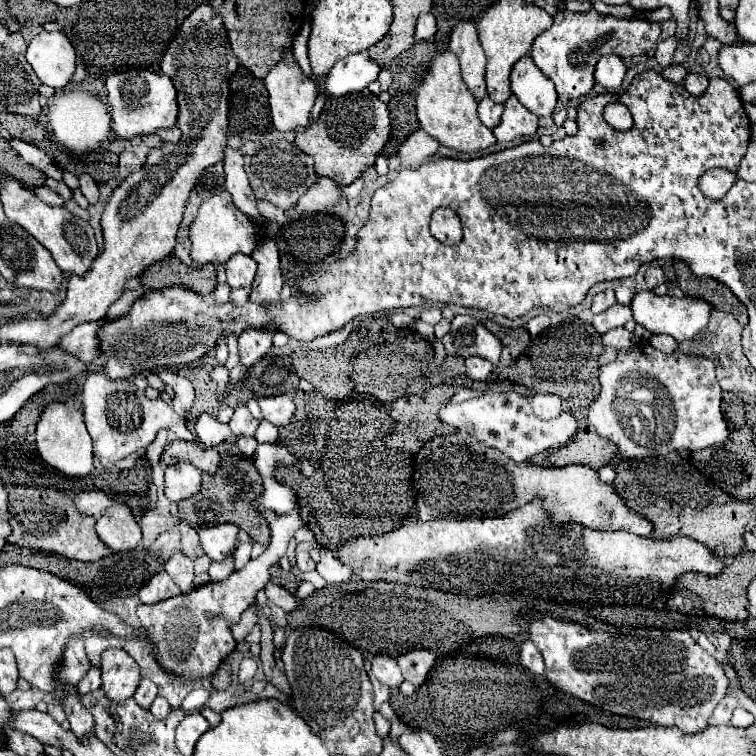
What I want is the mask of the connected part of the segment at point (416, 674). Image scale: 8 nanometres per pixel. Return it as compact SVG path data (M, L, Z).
M409 650L397 658L397 664L403 672L403 678L415 686L423 684L429 670L435 664L437 654L431 650Z

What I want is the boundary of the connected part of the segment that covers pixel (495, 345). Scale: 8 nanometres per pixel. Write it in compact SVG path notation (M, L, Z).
M455 316L451 322L451 330L441 338L447 354L469 358L479 356L493 364L499 362L501 342L495 334L491 334L479 320L473 316Z

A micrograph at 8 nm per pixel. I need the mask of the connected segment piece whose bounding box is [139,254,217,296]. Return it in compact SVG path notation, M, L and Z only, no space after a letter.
M169 256L163 262L149 266L141 276L141 284L147 290L163 290L171 286L187 286L199 296L207 296L217 286L217 274L213 264L187 266L177 256Z

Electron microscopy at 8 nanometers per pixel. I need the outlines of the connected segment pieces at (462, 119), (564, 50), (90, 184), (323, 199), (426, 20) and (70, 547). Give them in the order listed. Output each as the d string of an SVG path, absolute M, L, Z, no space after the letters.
M441 52L433 58L429 72L417 86L415 108L421 128L429 136L439 140L439 144L461 152L477 152L495 144L493 132L489 128L483 128L481 120L477 118L477 100L463 82L459 60L457 56L453 56L453 52Z
M561 10L553 16L553 26L539 34L531 46L535 64L555 82L563 102L587 96L593 88L593 70L601 56L621 52L621 58L635 58L657 44L661 24L641 18L613 18L599 12L569 12Z
M81 174L81 176L79 176L79 190L83 192L83 196L87 198L89 204L97 204L97 200L99 200L99 190L97 190L95 180L93 180L89 174Z
M321 176L317 180L317 184L313 184L313 188L309 188L299 202L295 204L295 208L287 210L289 218L297 218L301 214L315 214L315 212L333 212L339 202L343 202L343 188L335 182L329 180L325 176Z
M421 14L417 18L417 26L415 26L415 40L429 40L433 34L437 32L435 26L435 16L433 14Z
M9 482L7 494L9 494L9 512L11 512L11 520L9 520L11 534L7 542L23 548L59 554L73 560L85 560L85 562L93 562L111 554L111 550L95 534L95 528L93 528L95 518L77 512L77 506L73 504L73 498L68 489L48 489L47 487L45 489L38 485L37 489L32 486L27 488L24 484L12 486Z

